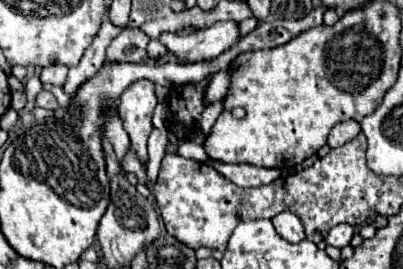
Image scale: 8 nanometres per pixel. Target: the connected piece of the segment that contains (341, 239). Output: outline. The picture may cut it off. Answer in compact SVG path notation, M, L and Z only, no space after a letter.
M338 224L338 226L334 226L334 228L328 232L326 244L336 246L336 248L344 248L344 246L350 244L352 236L354 236L354 228L352 228L350 224Z

